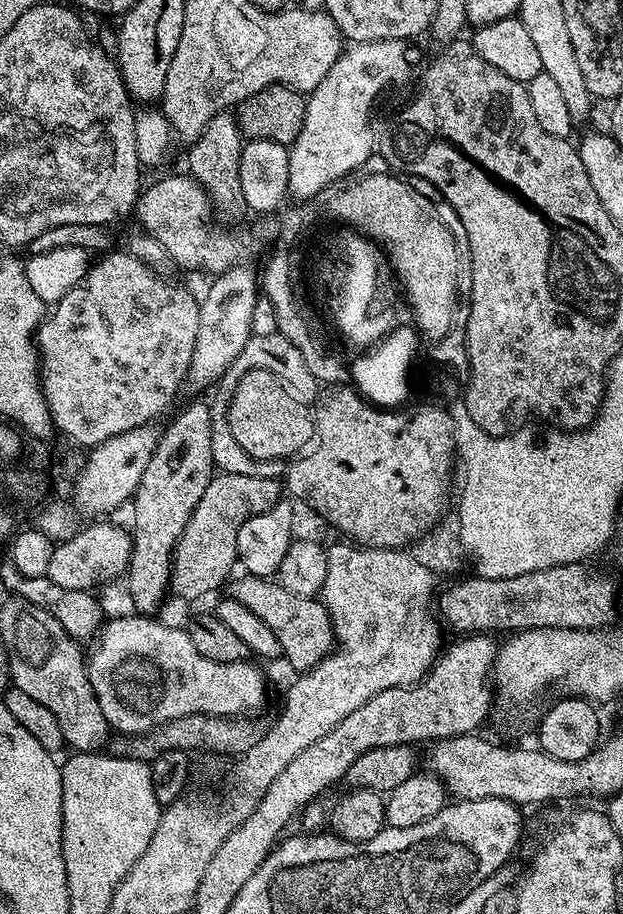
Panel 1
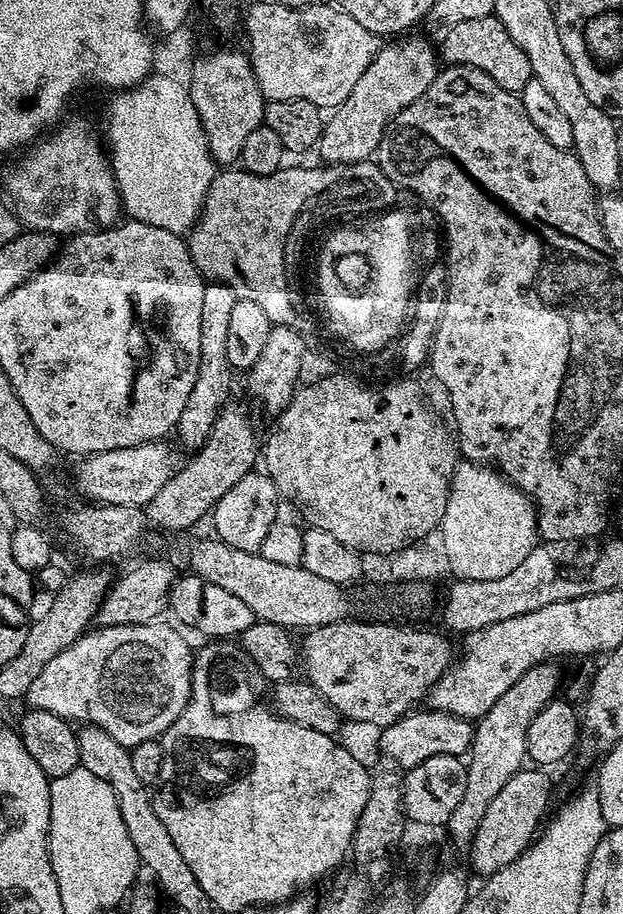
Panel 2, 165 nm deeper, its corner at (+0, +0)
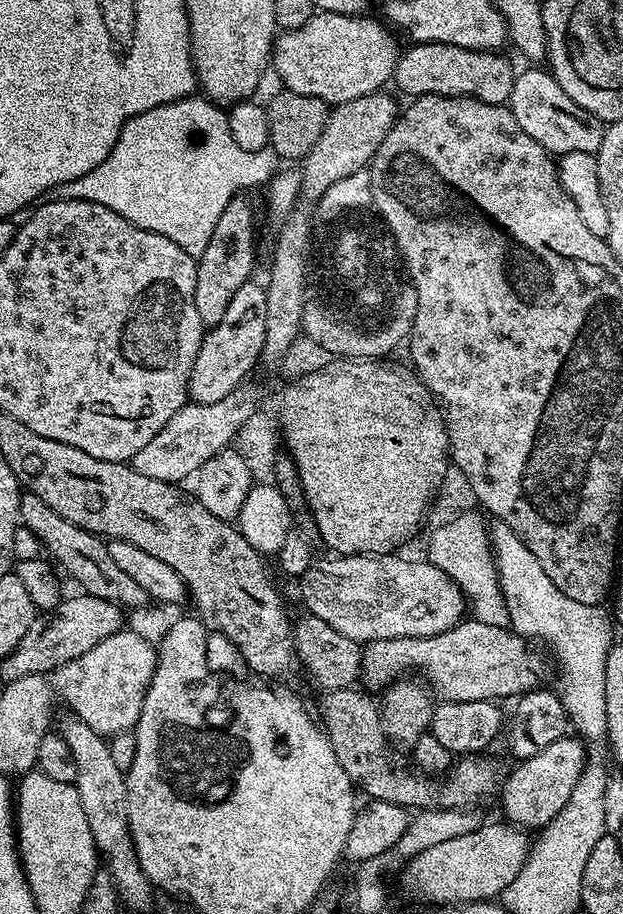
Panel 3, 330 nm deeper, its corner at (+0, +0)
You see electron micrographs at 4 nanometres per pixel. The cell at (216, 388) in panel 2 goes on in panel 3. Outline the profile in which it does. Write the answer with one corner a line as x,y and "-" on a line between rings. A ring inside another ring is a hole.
237,194
230,202
226,202
226,210
222,210
222,218
214,226
214,234
210,234
210,242
206,250
196,261
196,285
194,286
194,306
198,309
198,318
205,326
211,326
222,322
226,310
230,306
230,298
238,294
243,284
253,279
252,267
256,264
256,226
253,223
256,216
252,213
252,204
247,200
247,195

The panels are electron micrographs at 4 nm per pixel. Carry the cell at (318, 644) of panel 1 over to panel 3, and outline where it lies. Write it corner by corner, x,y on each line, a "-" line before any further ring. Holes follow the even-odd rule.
465,618
442,634
365,643
360,680
365,689
384,690
394,681
415,673
412,671
417,668
429,689
441,701
449,704
479,700
501,702
507,696
519,698
525,692
541,687
540,660
528,648
531,648
529,641
508,628
486,626
481,620

